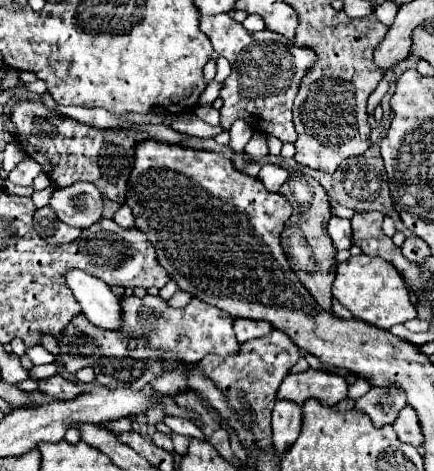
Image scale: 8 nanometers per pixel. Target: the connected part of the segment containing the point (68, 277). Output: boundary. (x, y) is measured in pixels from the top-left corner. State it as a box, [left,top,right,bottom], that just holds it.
[65,269,121,329]

